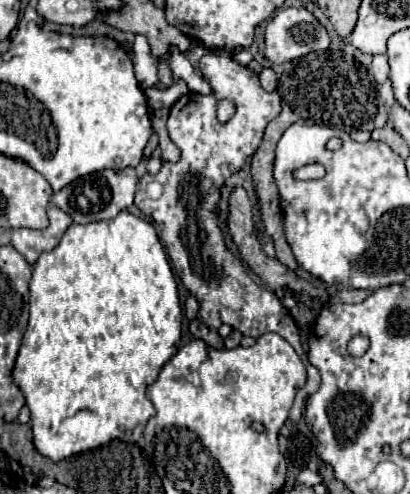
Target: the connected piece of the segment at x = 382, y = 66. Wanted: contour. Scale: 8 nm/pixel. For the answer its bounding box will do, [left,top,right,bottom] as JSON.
[371,55,389,85]

